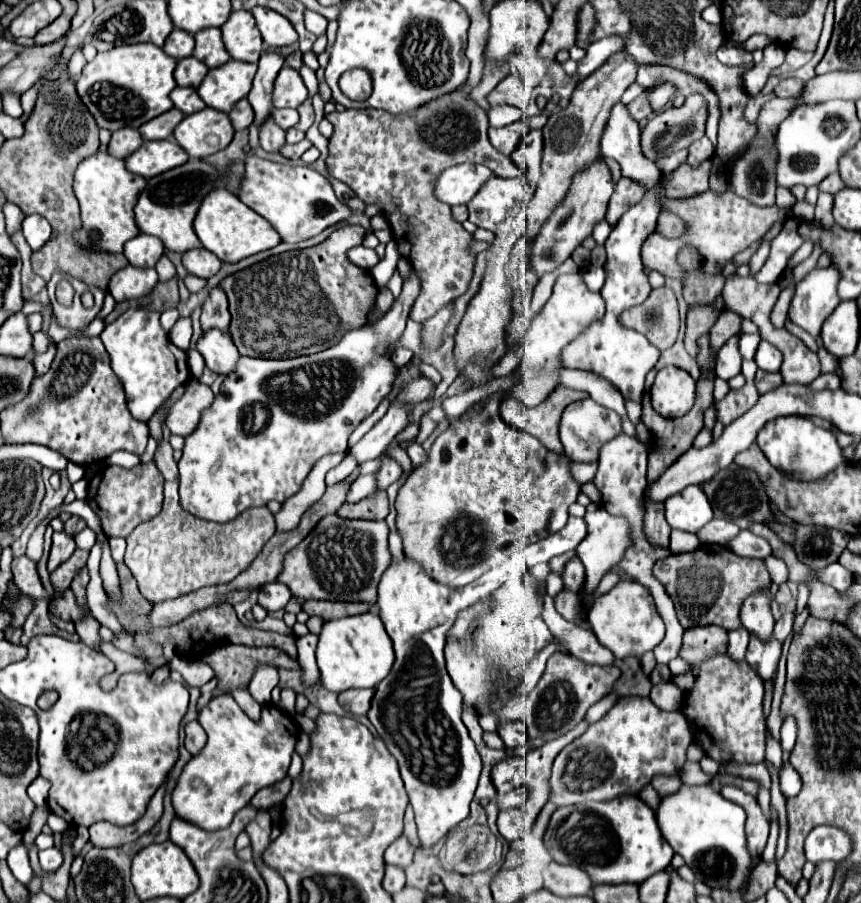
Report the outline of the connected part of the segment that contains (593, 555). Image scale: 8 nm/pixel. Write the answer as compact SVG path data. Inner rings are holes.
M590 503L584 515L584 521L588 525L588 535L584 537L584 541L576 547L576 557L582 561L582 565L586 567L586 583L584 589L580 591L580 599L584 599L586 595L590 595L600 579L604 577L604 573L608 569L612 569L624 555L624 549L630 545L630 535L628 535L628 521L624 521L624 517L612 517L610 513L604 511L604 507L600 503Z

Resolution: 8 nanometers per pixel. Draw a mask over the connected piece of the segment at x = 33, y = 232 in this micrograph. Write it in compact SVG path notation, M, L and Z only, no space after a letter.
M28 215L22 221L22 233L24 233L28 245L32 247L32 251L38 251L50 239L52 229L50 229L50 223L44 217L40 217L40 215Z

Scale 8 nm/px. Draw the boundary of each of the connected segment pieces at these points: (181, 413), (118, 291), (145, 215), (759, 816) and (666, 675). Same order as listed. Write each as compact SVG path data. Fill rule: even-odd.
M192 379L186 385L186 393L182 395L182 399L172 405L168 419L166 419L166 427L170 429L172 435L180 435L180 437L188 437L192 433L192 429L196 429L196 425L200 423L200 417L204 413L204 409L208 409L208 405L212 405L214 401L214 393L208 385Z
M126 265L124 269L120 269L120 273L116 273L116 277L112 277L108 291L116 301L138 299L150 293L156 283L158 283L156 269L140 269Z
M188 159L184 165L170 169L166 173L160 173L152 177L146 185L146 189L140 193L140 199L134 207L136 213L136 225L142 233L160 237L164 247L168 251L186 253L190 249L200 249L202 243L198 235L194 233L194 219L202 205L202 199L216 189L216 183L224 179L224 171L216 169L204 159Z
M724 787L720 791L728 801L734 801L738 803L746 815L748 815L748 821L746 821L746 837L748 837L748 849L752 853L752 865L758 865L762 861L762 851L766 847L766 841L768 841L768 831L770 831L770 821L766 819L762 807L758 805L756 797L754 795L748 795L744 793L742 789L738 787Z
M656 665L650 675L650 681L652 683L666 683L666 681L670 681L670 677L672 677L672 673L670 673L668 665Z

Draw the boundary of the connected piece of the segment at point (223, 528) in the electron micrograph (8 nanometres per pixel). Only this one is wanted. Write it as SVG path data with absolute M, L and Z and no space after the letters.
M162 439L162 445L154 457L164 475L164 507L156 517L140 523L128 535L128 549L124 557L124 563L138 581L140 593L150 603L158 603L188 595L202 587L234 581L244 569L248 569L266 541L274 535L274 515L268 511L268 507L252 507L230 523L210 523L198 519L180 505L178 465L172 459L170 443Z

